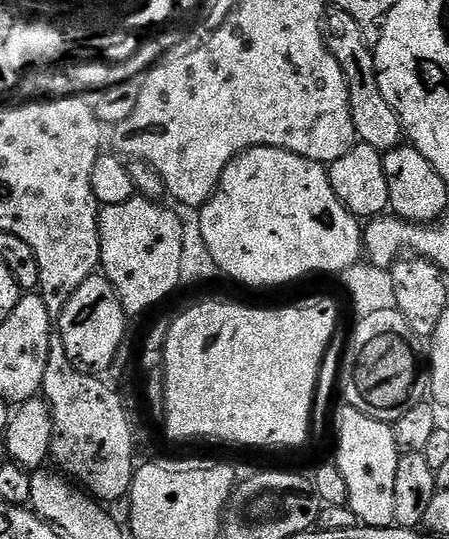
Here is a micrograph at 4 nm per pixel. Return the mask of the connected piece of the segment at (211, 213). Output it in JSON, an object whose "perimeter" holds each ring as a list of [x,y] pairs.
{"perimeter":[[[256,147],[234,157],[224,171],[214,194],[197,214],[196,224],[202,232],[202,243],[219,270],[246,287],[257,282],[290,283],[292,277],[306,270],[328,271],[340,275],[359,264],[364,257],[364,229],[359,218],[351,215],[336,199],[330,174],[321,161],[304,159],[290,149]]]}

